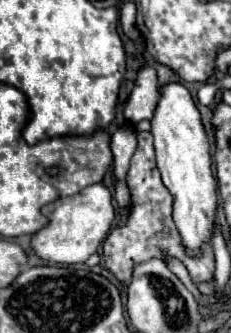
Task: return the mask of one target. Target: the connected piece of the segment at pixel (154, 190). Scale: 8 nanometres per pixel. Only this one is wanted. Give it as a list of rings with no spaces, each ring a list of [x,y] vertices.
[[[137,132],[137,150],[131,158],[131,166],[127,172],[127,188],[129,188],[129,208],[127,208],[127,220],[125,224],[117,224],[115,228],[111,228],[109,236],[103,242],[103,260],[105,260],[105,268],[109,272],[113,272],[113,276],[121,282],[121,284],[129,284],[129,280],[133,278],[133,268],[141,262],[153,260],[153,258],[161,258],[163,262],[167,262],[169,258],[177,258],[189,272],[191,280],[195,284],[201,282],[211,282],[213,280],[213,270],[215,270],[215,256],[213,256],[213,248],[209,242],[201,244],[201,254],[199,256],[189,256],[185,246],[181,244],[181,236],[177,232],[177,226],[173,224],[171,218],[171,194],[169,190],[163,186],[157,164],[155,164],[155,150],[153,150],[153,136],[151,132]]]

